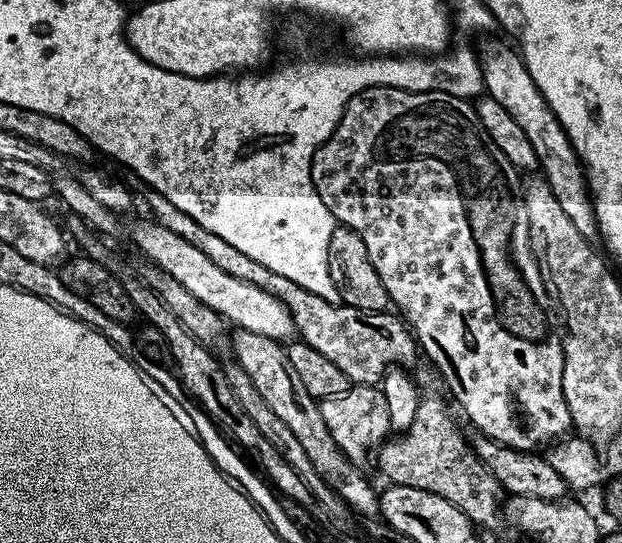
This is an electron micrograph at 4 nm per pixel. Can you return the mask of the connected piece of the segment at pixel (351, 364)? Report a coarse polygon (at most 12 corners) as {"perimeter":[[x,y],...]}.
{"perimeter":[[135,173],[159,225],[289,311],[300,340],[352,384],[419,356],[398,314],[335,305],[205,230]]}

